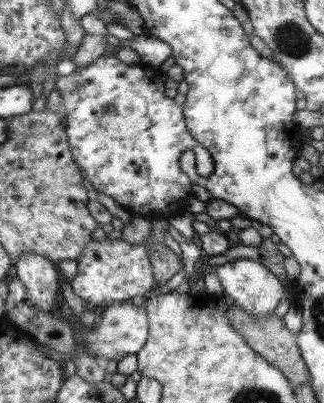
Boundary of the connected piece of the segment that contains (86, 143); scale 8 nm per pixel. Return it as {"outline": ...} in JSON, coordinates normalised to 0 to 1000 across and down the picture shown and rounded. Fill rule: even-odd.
{"outline":[[[330,134],[299,141],[262,166],[231,169],[207,189],[170,184],[164,218],[188,241],[185,256],[207,283],[198,318],[219,390],[287,469],[340,489],[377,516],[392,516],[401,529],[472,546],[509,546],[574,524],[559,499],[593,484],[593,454],[552,417],[552,385],[577,370],[596,375],[602,419],[620,439],[657,429],[657,397],[645,377],[583,335],[562,266],[540,261],[534,243],[509,238],[506,203],[491,199],[488,179],[491,171],[448,169],[432,159],[380,159],[355,136]],[[330,261],[343,261],[349,273],[324,273]]]}

